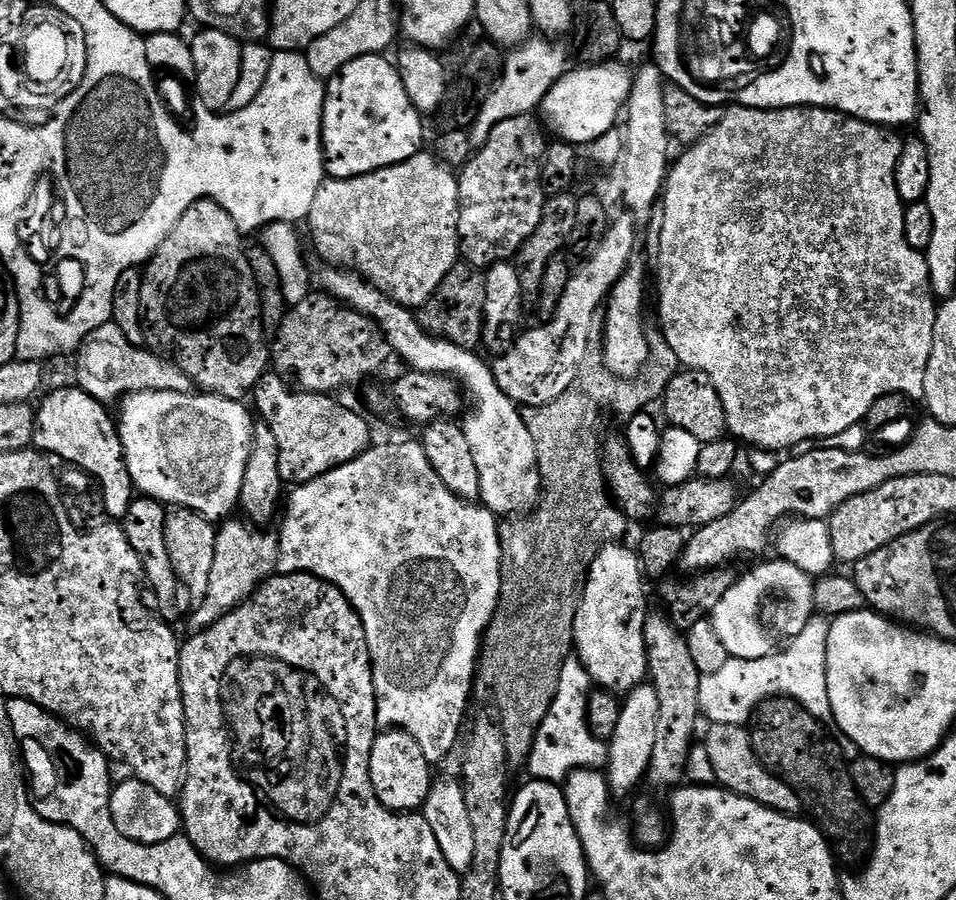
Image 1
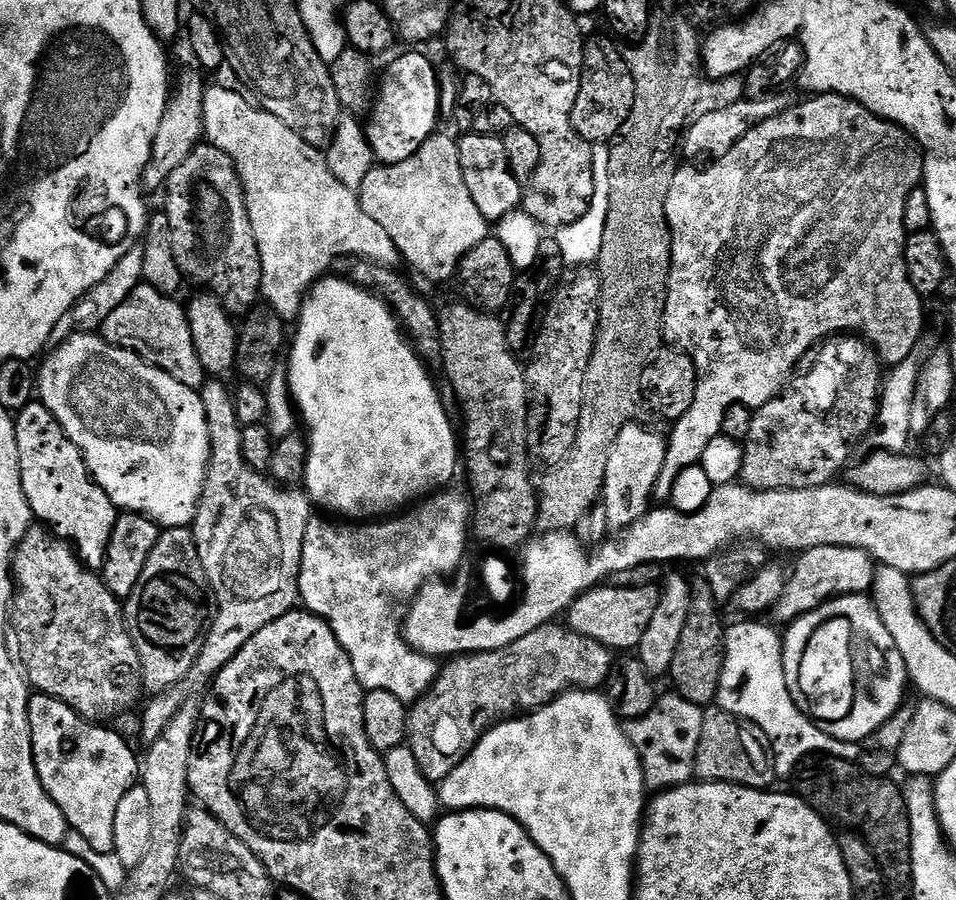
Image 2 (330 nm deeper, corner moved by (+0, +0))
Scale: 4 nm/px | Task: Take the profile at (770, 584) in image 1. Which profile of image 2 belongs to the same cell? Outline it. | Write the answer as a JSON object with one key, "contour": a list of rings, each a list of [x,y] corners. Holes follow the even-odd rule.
{"contour":[[[818,546],[801,553],[796,564],[796,573],[791,573],[786,587],[774,601],[774,612],[783,622],[791,622],[796,617],[814,610],[819,604],[837,596],[864,594],[869,591],[876,577],[877,565],[872,555],[857,548],[838,546]]]}

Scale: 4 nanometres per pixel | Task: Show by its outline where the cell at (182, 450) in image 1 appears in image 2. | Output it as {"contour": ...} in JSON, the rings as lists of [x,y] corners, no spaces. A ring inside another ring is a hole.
{"contour":[[[73,334],[51,352],[52,356],[45,355],[44,365],[38,368],[39,403],[54,414],[70,442],[78,446],[98,487],[117,509],[145,516],[161,529],[189,527],[203,498],[211,460],[210,431],[199,391],[182,386],[137,352],[107,344],[100,334]]]}

